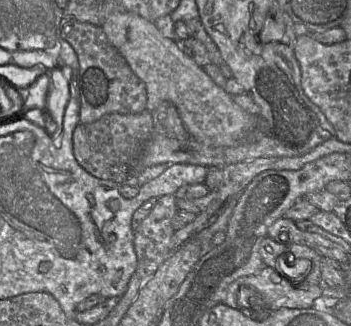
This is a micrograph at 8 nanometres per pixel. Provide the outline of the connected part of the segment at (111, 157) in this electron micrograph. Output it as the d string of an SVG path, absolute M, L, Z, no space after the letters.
M110 113L89 124L78 124L73 131L73 153L77 162L91 175L119 185L135 172L144 147L154 133L152 113Z

